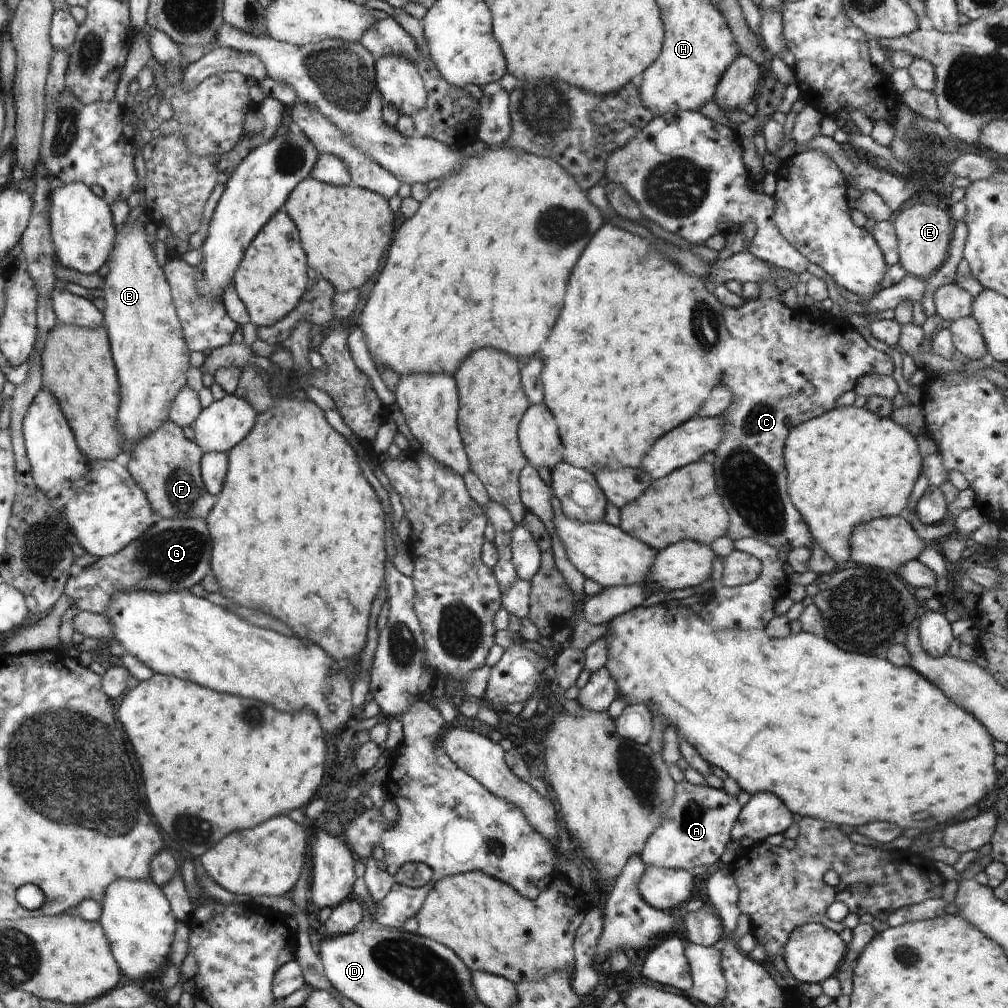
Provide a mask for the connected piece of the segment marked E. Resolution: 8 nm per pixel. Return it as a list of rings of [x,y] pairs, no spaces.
[[[914,204],[911,208],[902,210],[896,216],[896,220],[892,221],[897,237],[899,263],[908,274],[926,279],[942,267],[948,257],[954,228],[946,206],[937,208],[926,204]]]

